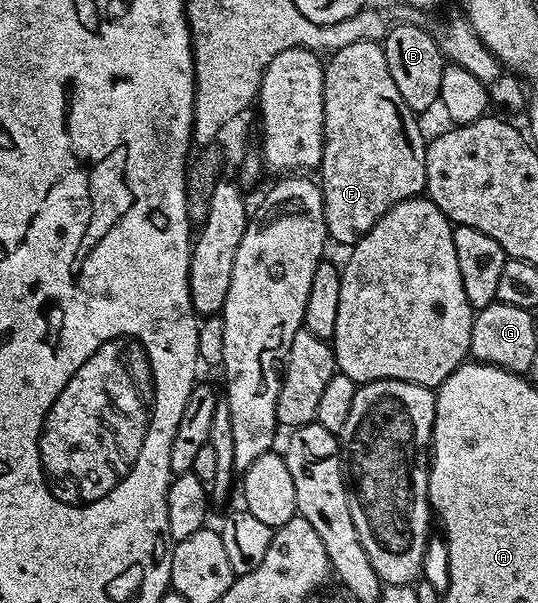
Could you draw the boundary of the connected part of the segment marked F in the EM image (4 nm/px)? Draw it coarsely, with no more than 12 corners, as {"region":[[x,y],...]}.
{"region":[[381,42],[324,66],[318,170],[351,247],[425,192],[428,146]]}

